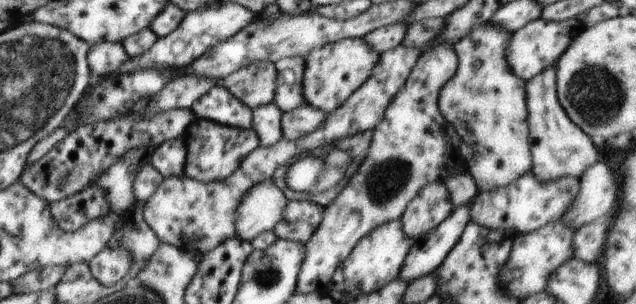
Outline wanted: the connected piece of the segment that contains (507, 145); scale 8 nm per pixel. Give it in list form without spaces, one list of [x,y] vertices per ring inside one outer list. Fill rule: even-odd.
[[[488,22],[460,39],[453,48],[459,60],[456,74],[441,88],[437,100],[442,116],[460,138],[472,140],[474,156],[466,164],[482,190],[504,186],[532,166],[524,104],[526,81],[512,73],[504,60],[511,34]]]

